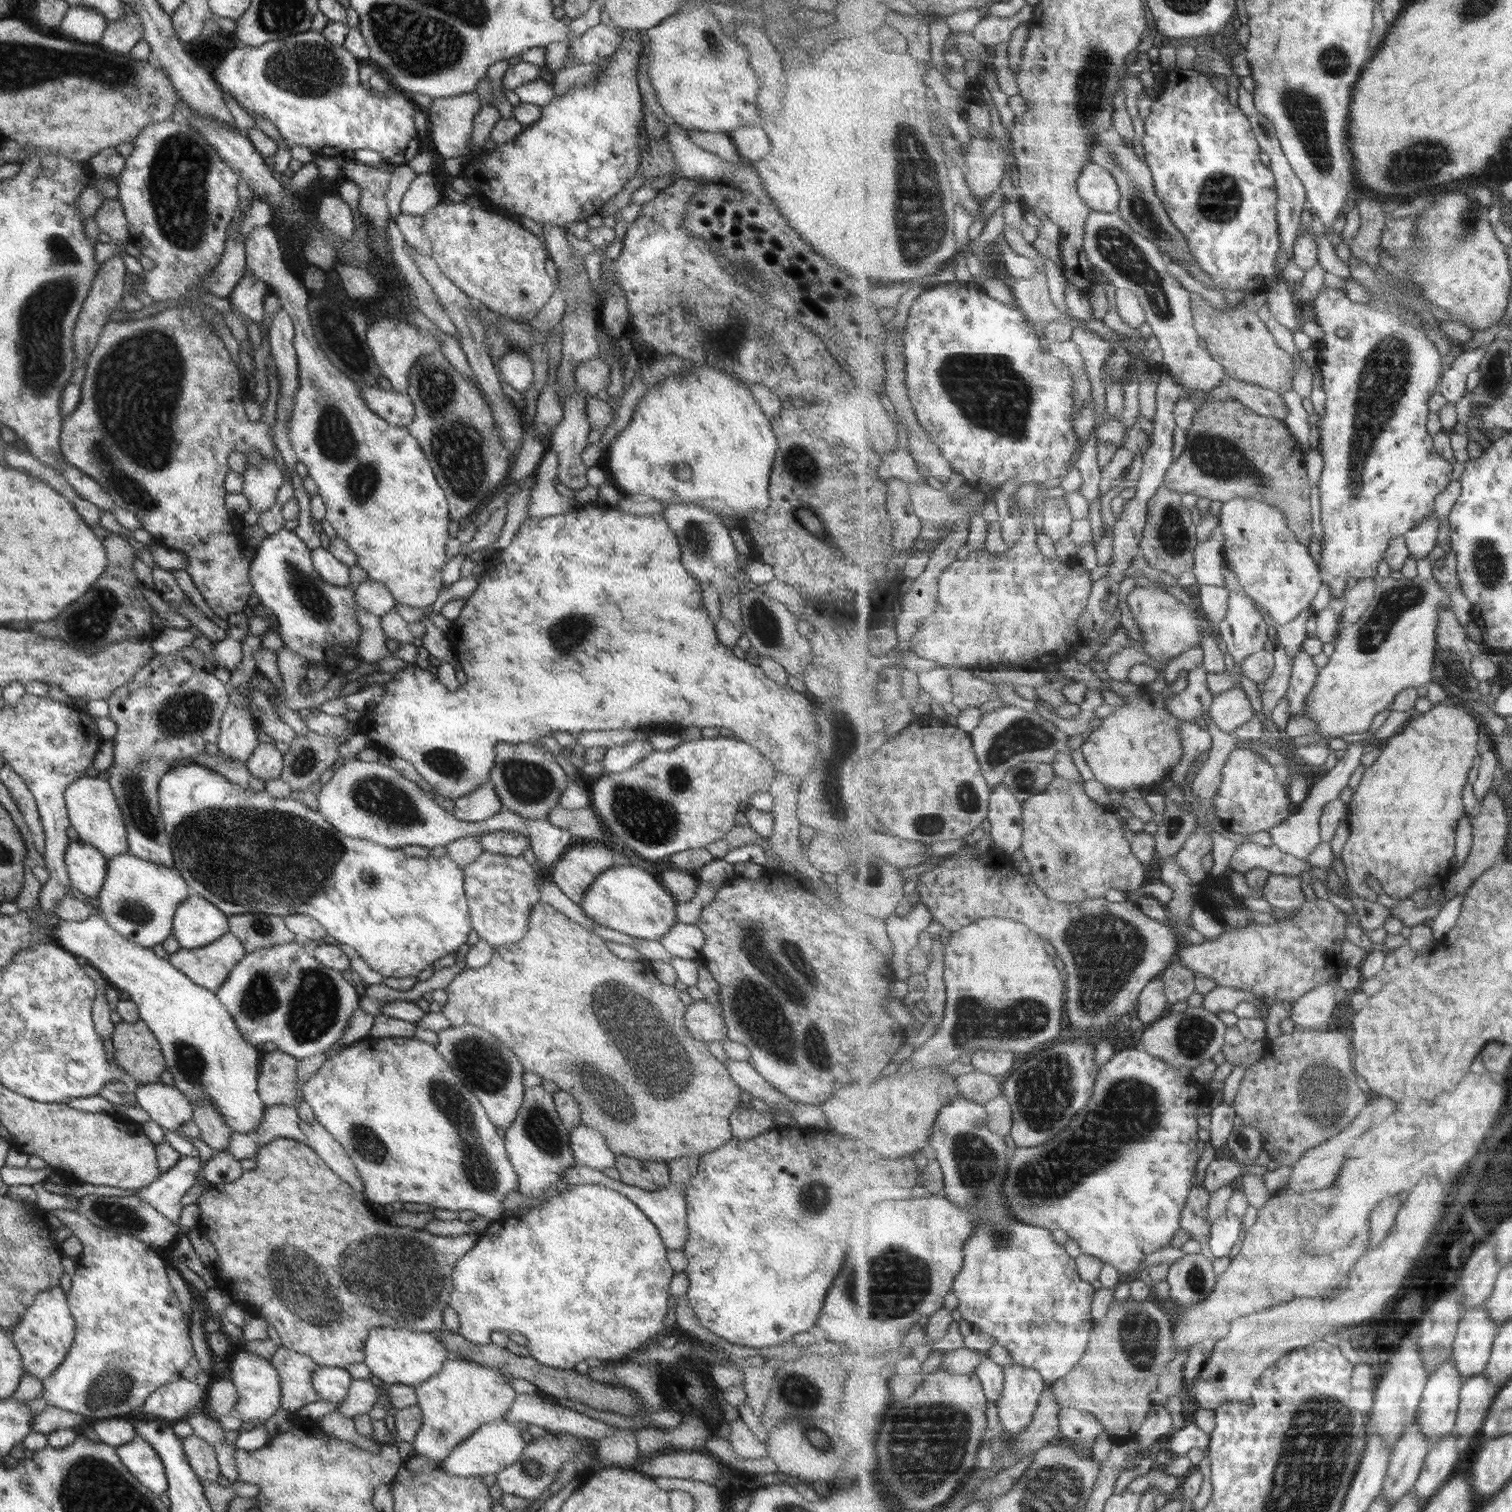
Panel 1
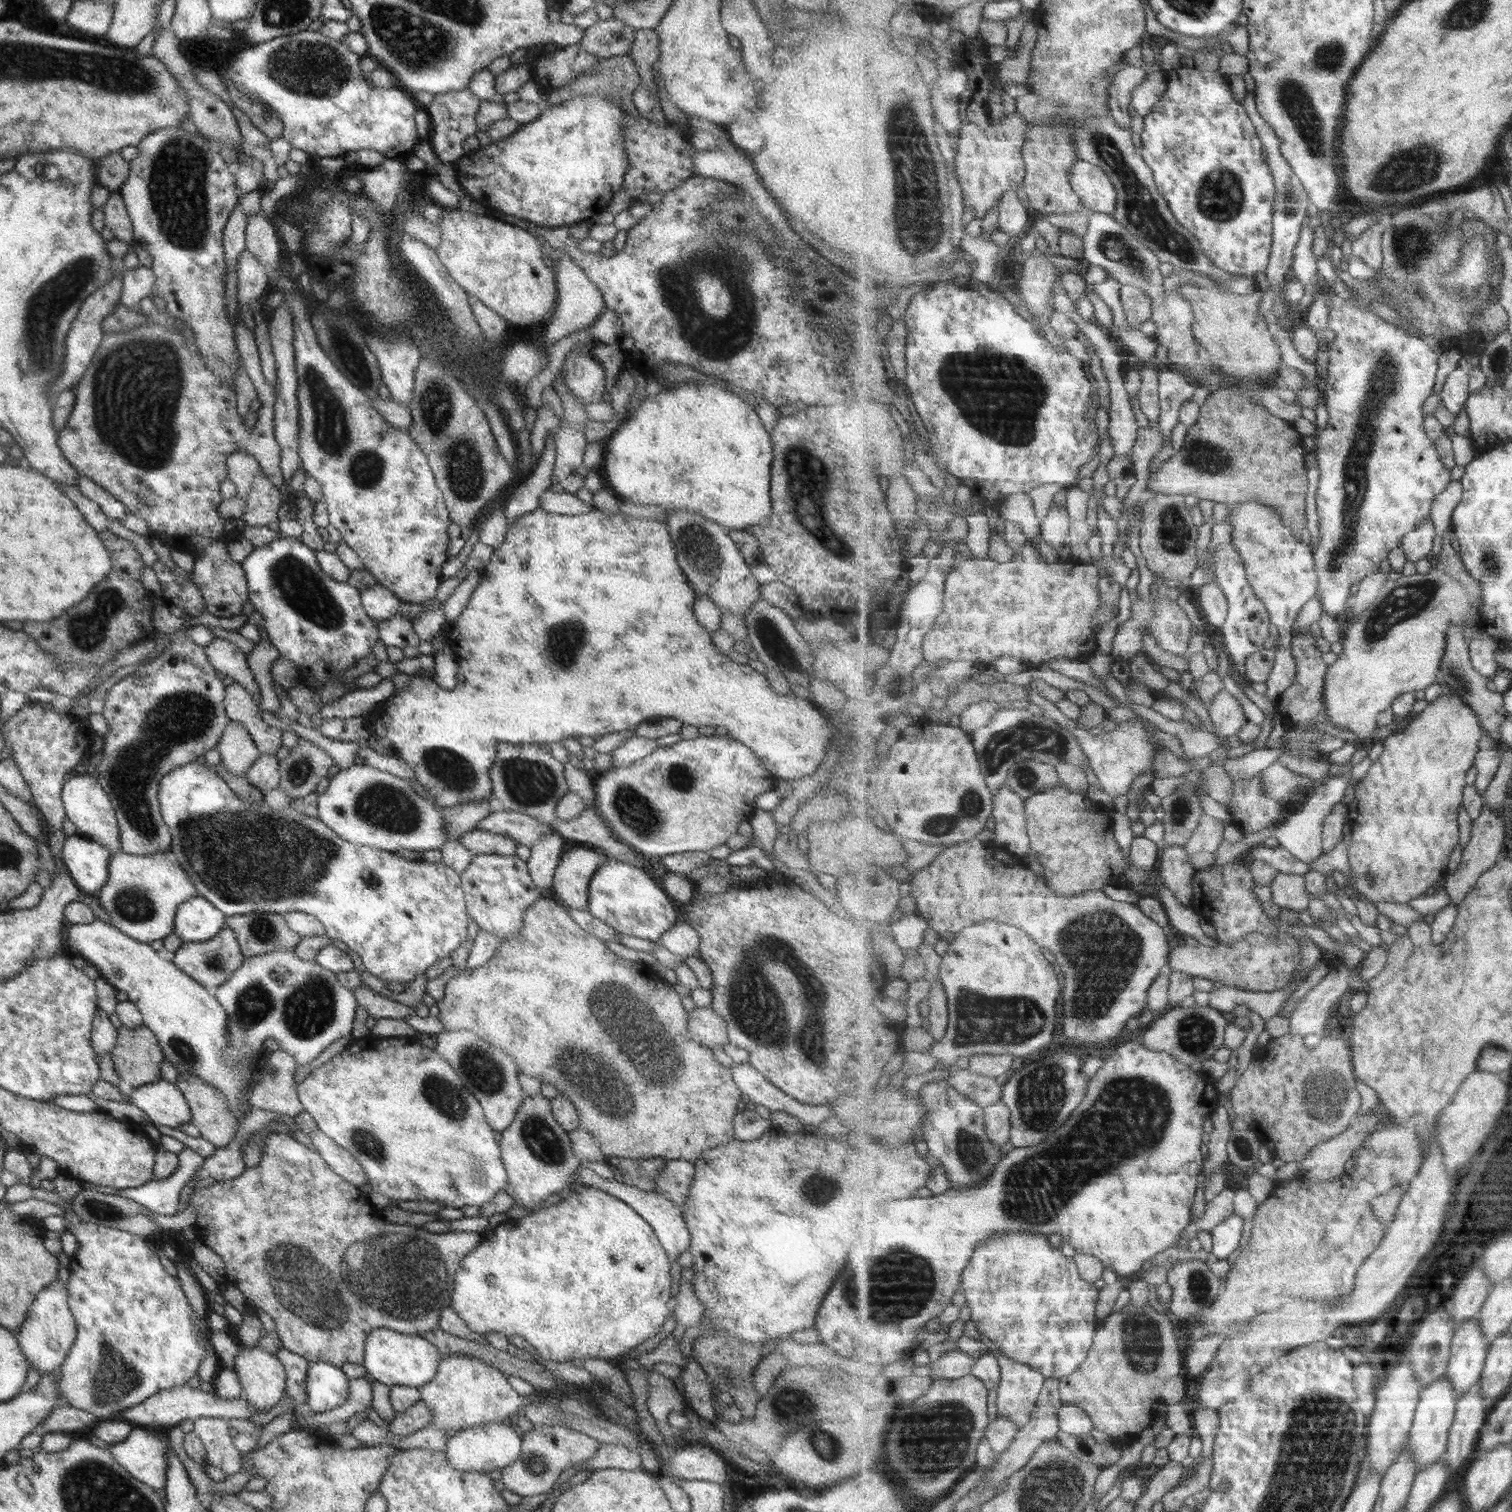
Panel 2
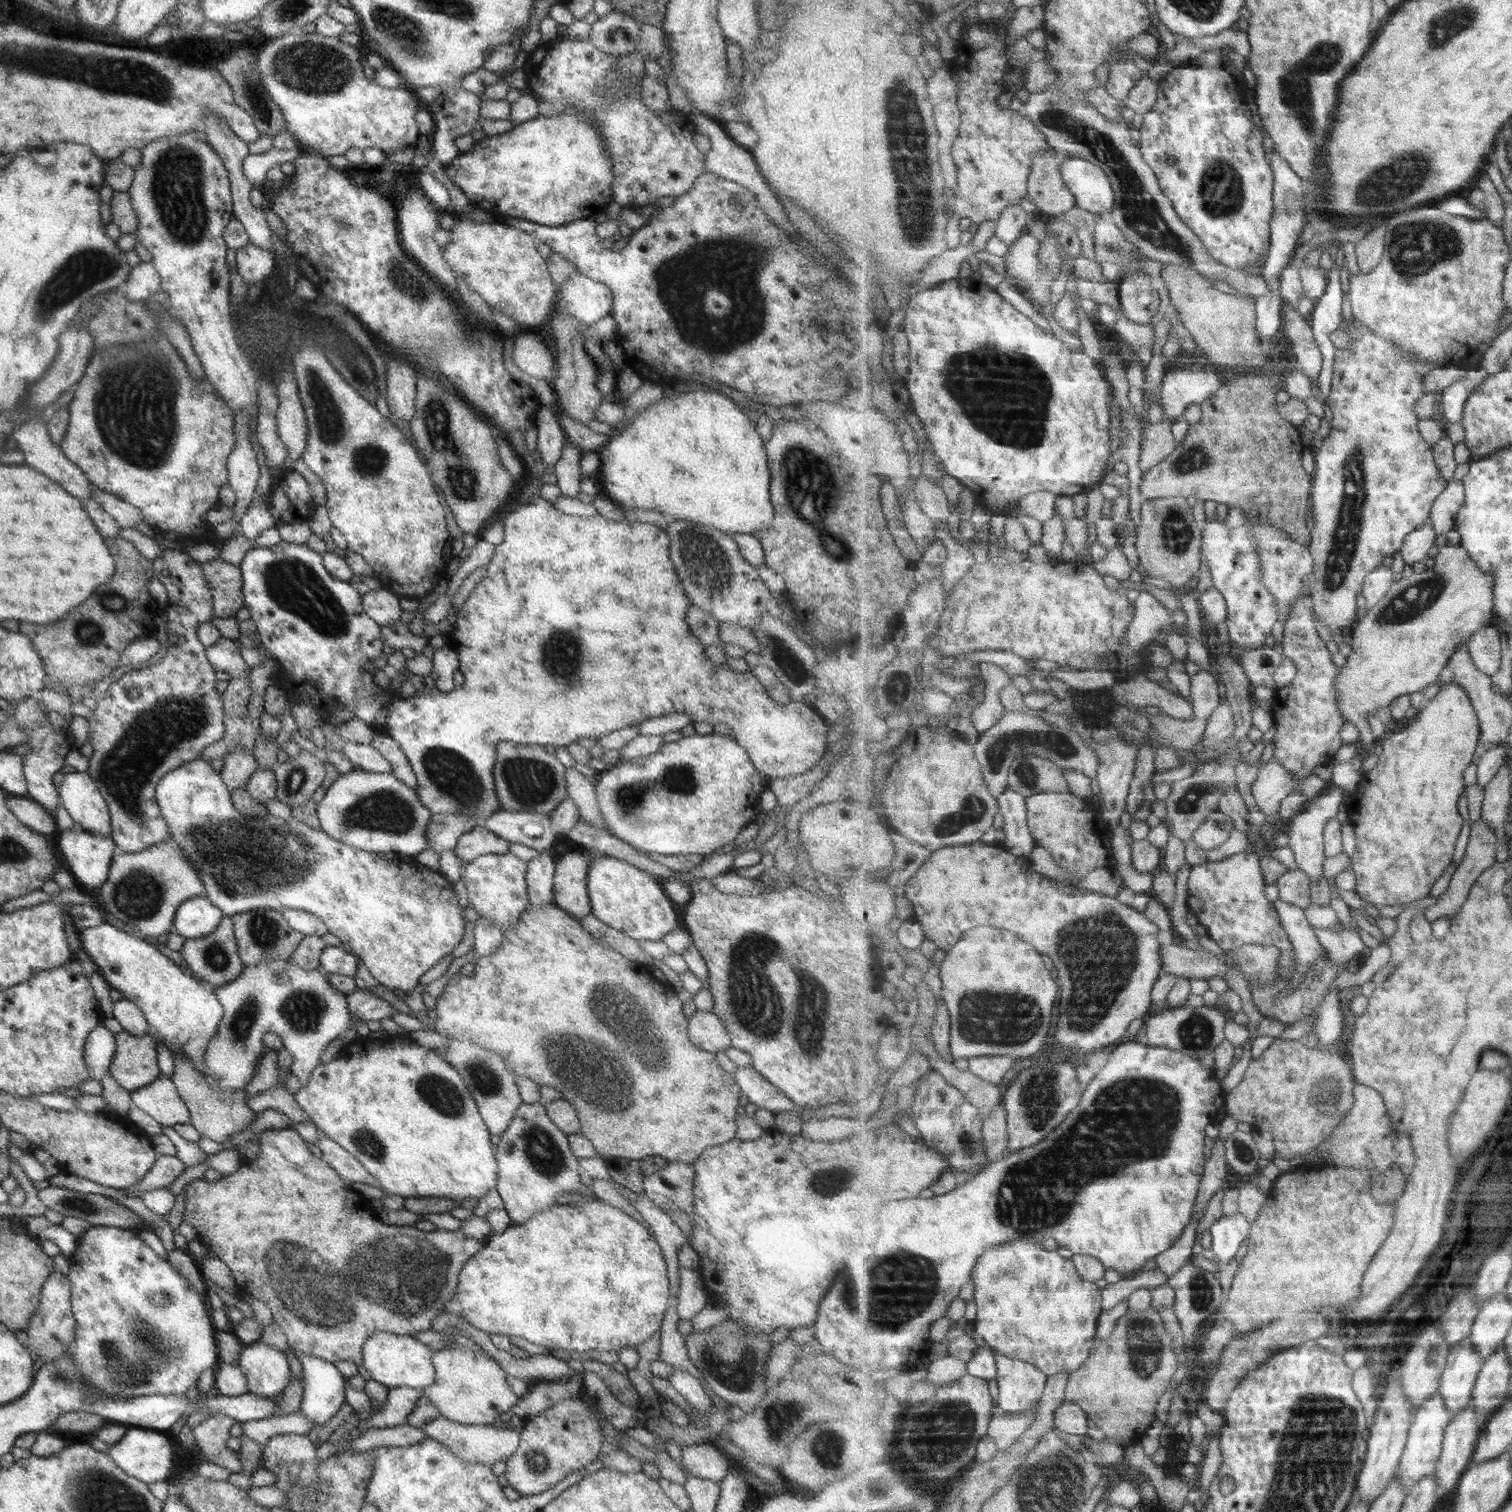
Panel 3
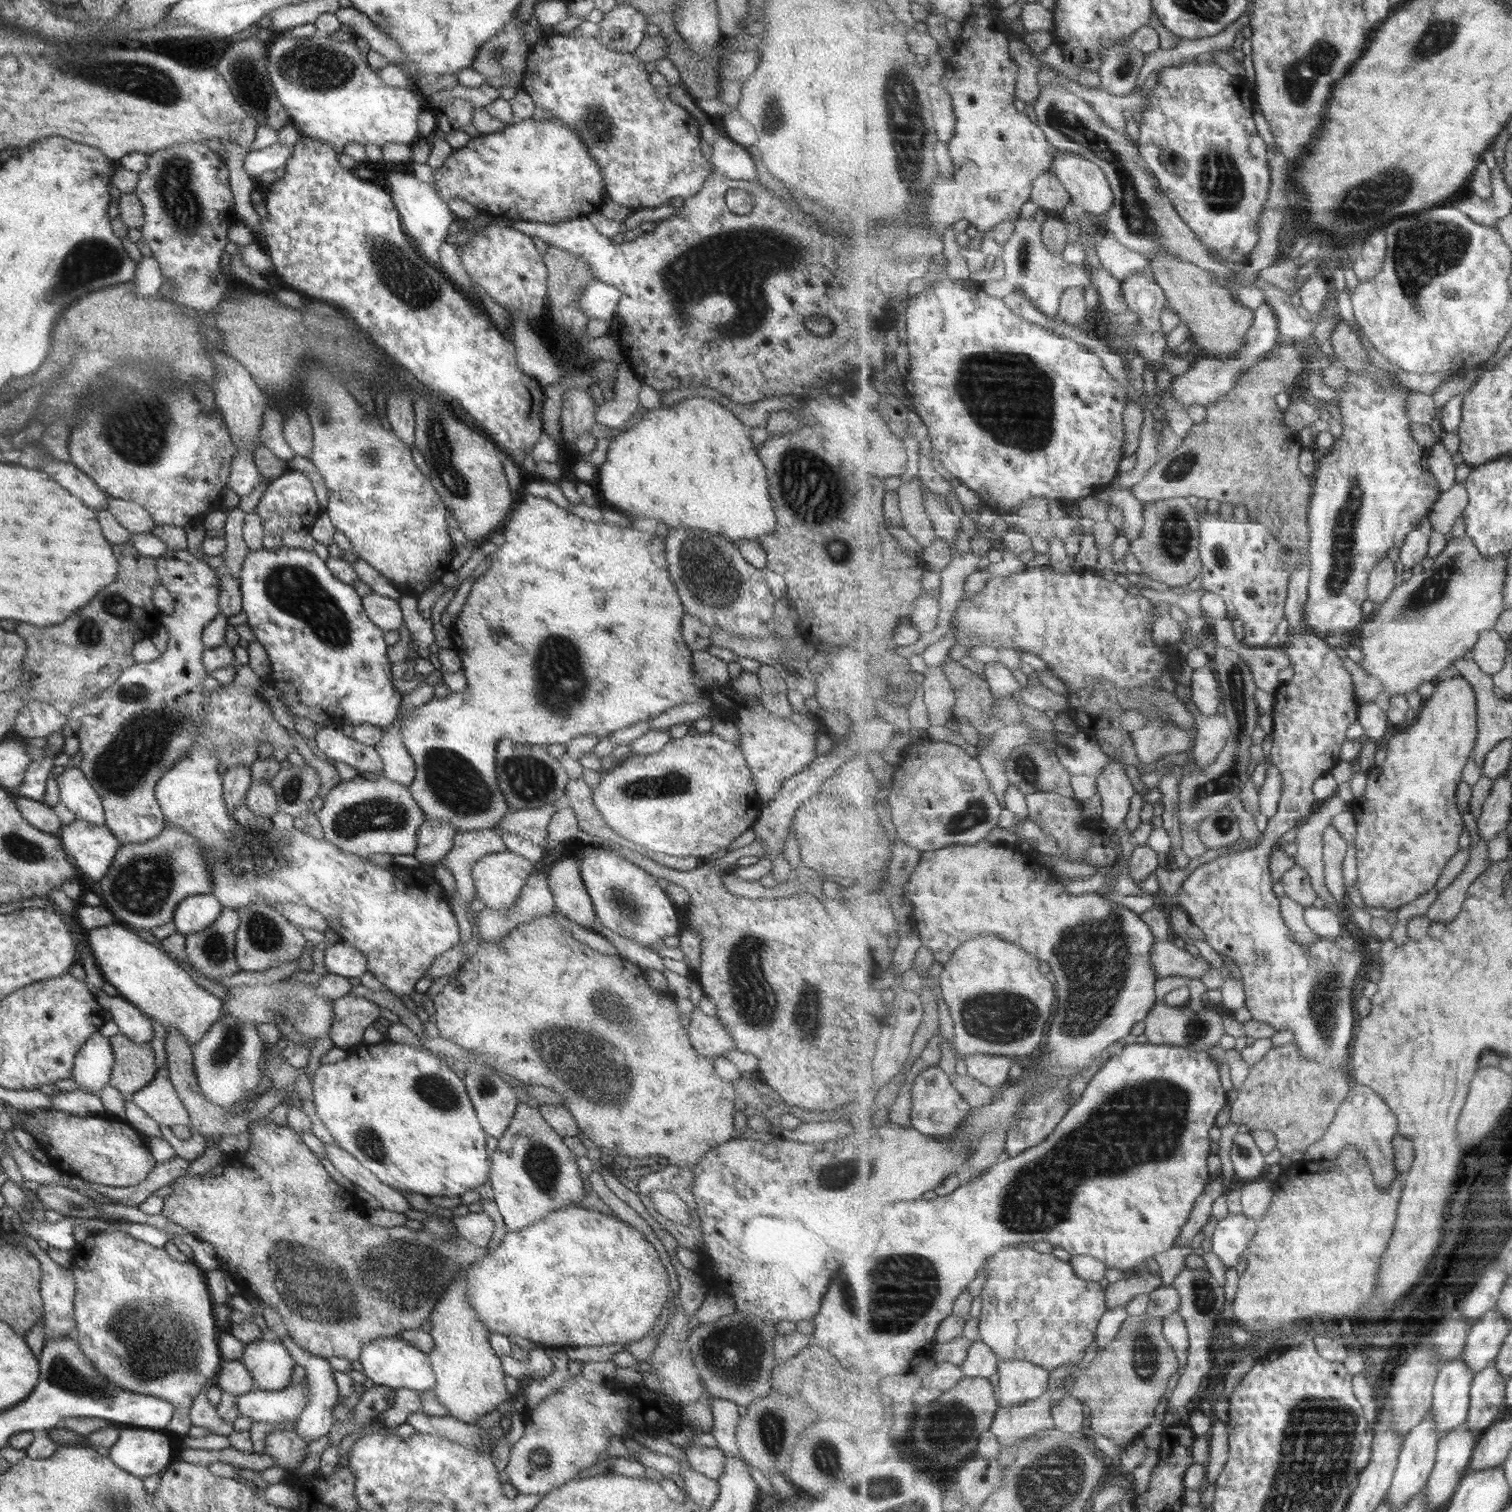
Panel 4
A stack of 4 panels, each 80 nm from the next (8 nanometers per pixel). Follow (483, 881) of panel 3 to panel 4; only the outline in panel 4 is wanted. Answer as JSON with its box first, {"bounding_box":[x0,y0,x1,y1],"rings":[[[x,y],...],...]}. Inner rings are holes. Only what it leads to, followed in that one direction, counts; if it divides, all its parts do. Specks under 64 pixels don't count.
{"bounding_box":[470,850,536,913],"rings":[[[503,850],[498,853],[487,853],[482,856],[470,870],[471,883],[476,890],[476,898],[481,900],[485,907],[502,913],[506,913],[508,908],[516,901],[520,894],[521,887],[535,871],[536,863],[515,854]]]}

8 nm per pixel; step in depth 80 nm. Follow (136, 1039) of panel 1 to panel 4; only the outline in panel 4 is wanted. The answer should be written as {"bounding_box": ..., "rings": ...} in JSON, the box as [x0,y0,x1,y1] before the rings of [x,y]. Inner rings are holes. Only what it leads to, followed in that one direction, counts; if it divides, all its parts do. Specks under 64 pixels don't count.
{"bounding_box":[107,1035,157,1095],"rings":[[[115,1035],[108,1038],[114,1063],[107,1084],[122,1095],[131,1095],[153,1080],[157,1068],[153,1063],[151,1044],[137,1045]]]}

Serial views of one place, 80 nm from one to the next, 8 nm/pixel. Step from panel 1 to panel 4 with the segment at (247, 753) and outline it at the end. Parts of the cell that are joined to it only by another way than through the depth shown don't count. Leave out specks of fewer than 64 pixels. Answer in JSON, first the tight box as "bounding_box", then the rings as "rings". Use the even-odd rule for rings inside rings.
{"bounding_box":[221,765,251,815],"rings":[[[235,765],[233,769],[229,769],[229,771],[221,777],[224,808],[226,808],[227,812],[231,812],[232,815],[236,806],[244,804],[246,792],[251,783],[249,767]]]}

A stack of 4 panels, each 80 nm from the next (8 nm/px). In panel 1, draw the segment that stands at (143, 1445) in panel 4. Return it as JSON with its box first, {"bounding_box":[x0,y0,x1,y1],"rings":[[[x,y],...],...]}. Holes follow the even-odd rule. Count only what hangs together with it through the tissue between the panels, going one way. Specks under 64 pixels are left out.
{"bounding_box":[115,1434,167,1498],"rings":[[[135,1434],[131,1442],[115,1447],[115,1455],[132,1478],[151,1494],[164,1498],[167,1492],[165,1472],[149,1442]]]}

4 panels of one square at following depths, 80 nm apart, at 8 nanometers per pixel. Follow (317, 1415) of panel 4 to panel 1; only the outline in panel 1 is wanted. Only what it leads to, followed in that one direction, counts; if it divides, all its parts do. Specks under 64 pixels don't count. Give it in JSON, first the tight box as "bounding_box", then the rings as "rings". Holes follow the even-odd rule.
{"bounding_box":[311,1366,352,1403],"rings":[[[318,1366],[311,1375],[314,1393],[323,1402],[340,1403],[348,1393],[352,1378],[344,1368]]]}

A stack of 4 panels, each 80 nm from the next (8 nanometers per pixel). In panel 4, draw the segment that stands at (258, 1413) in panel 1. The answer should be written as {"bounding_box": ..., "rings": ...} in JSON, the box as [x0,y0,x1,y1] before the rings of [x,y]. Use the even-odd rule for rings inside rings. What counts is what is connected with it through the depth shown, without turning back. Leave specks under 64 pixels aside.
{"bounding_box":[239,1338,296,1390],"rings":[[[262,1338],[245,1344],[239,1360],[250,1372],[253,1388],[263,1390],[285,1388],[296,1364],[281,1342]]]}

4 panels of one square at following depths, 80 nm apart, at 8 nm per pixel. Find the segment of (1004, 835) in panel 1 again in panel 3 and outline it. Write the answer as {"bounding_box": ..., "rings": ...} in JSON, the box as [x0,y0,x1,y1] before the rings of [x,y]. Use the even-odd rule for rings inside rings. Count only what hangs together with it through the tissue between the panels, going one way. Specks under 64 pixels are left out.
{"bounding_box":[998,789,1036,856],"rings":[[[1008,789],[998,798],[1000,813],[1003,816],[1003,830],[1006,848],[1017,856],[1027,856],[1035,848],[1036,838],[1032,835],[1028,825],[1028,806],[1026,796],[1015,789]]]}

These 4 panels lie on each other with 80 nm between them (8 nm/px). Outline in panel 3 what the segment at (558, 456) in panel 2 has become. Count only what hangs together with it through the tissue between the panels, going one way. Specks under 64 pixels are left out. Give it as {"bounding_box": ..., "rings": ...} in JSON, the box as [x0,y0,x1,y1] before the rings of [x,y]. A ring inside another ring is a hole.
{"bounding_box":[554,435,583,498],"rings":[[[564,435],[561,456],[554,464],[555,484],[563,496],[576,498],[579,492],[579,483],[582,479],[579,470],[579,459],[583,450]]]}

